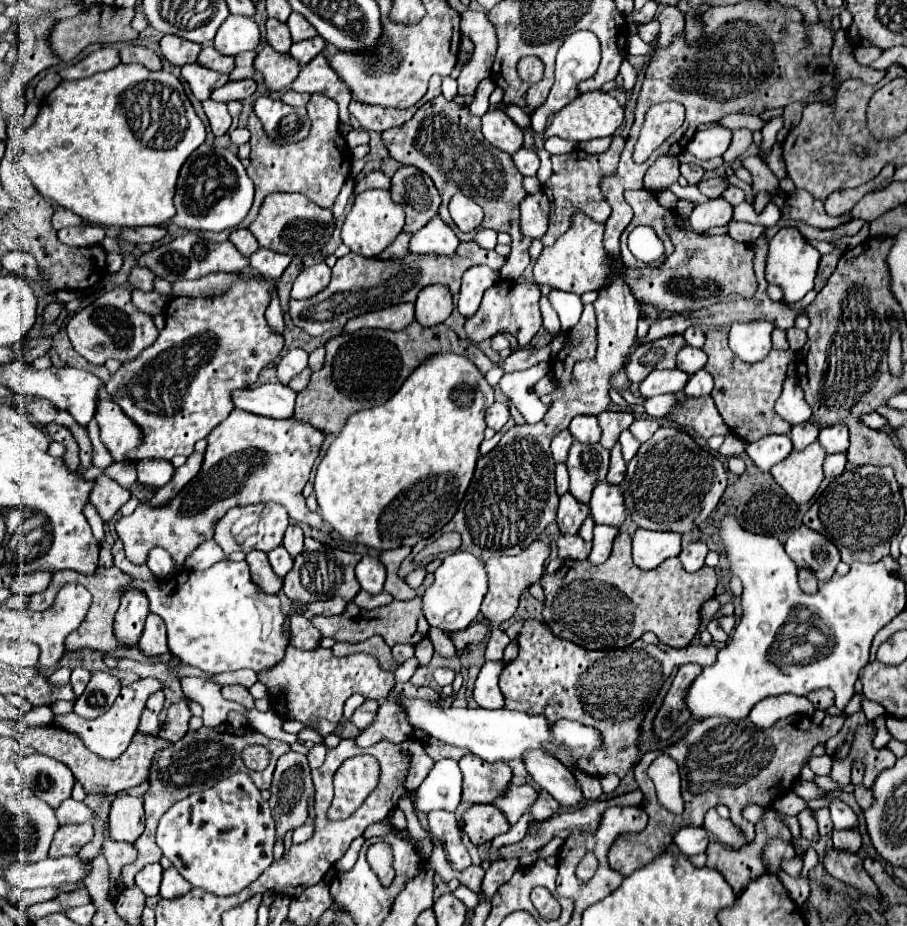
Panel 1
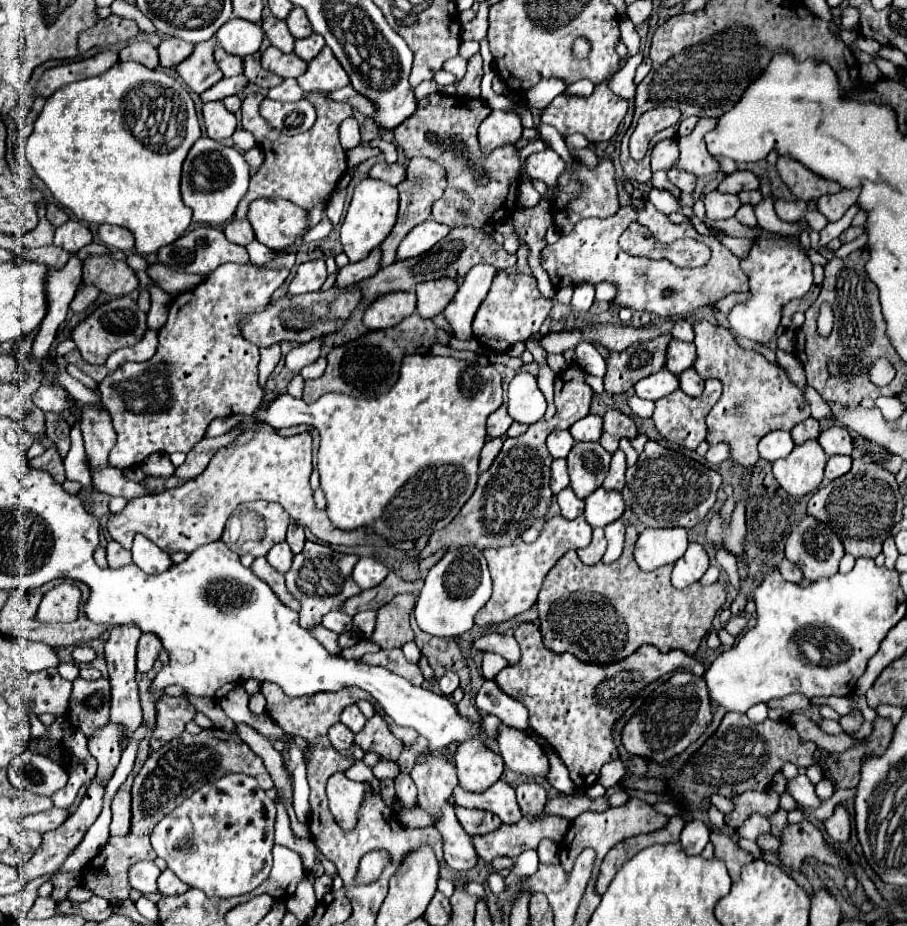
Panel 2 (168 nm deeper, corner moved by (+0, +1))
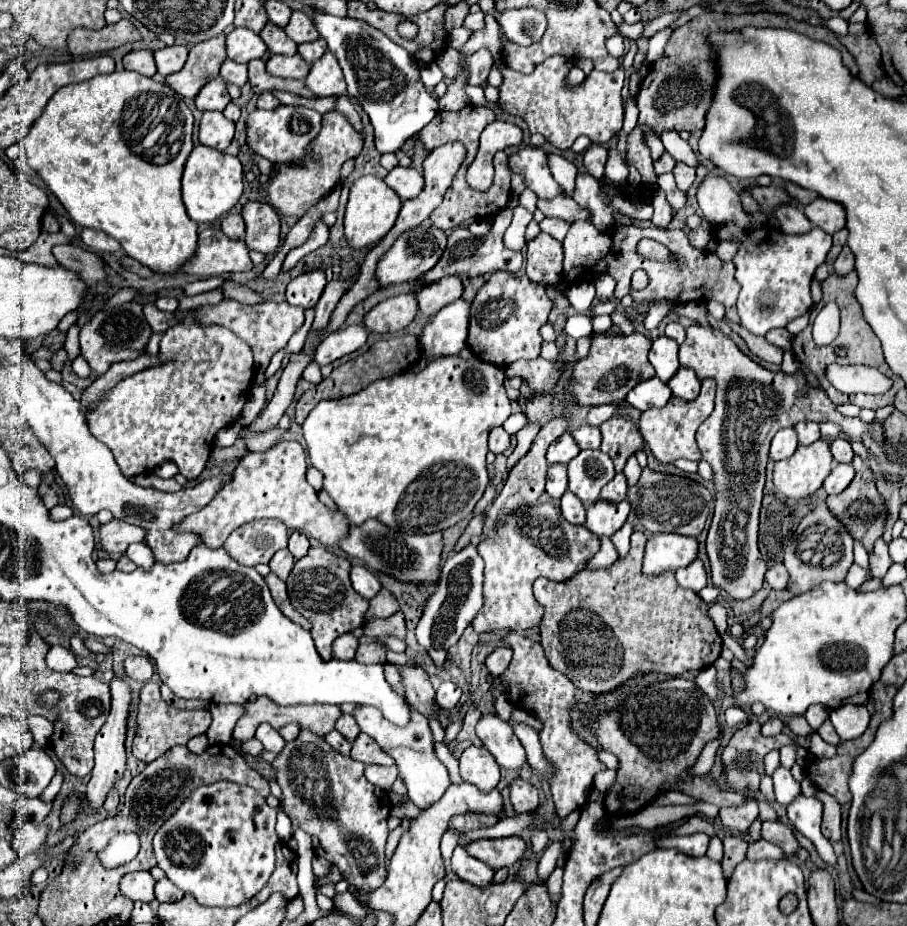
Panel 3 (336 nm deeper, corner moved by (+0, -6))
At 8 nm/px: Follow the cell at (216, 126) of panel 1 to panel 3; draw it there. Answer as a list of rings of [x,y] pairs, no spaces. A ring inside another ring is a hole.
[[[204,112],[198,138],[204,146],[226,150],[234,138],[234,122],[230,122],[222,112]]]

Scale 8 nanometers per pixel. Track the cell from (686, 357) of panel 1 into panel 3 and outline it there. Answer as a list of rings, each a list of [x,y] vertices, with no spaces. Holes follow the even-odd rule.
[[[658,336],[650,348],[650,364],[654,366],[656,376],[662,382],[668,382],[680,368],[678,344],[674,340],[670,340],[668,336]]]

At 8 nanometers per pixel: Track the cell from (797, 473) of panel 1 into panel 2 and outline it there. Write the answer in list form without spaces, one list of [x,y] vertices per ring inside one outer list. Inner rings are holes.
[[[806,441],[796,445],[786,459],[772,463],[774,477],[792,497],[804,497],[816,491],[822,481],[822,471],[828,455],[822,451],[818,441]]]

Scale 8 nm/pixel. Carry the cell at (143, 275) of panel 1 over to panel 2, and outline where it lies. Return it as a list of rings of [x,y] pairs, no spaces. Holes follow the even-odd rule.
[[[110,255],[104,257],[88,257],[84,259],[84,283],[96,285],[102,293],[112,297],[130,295],[138,289],[138,275],[130,269],[126,261],[116,261]]]

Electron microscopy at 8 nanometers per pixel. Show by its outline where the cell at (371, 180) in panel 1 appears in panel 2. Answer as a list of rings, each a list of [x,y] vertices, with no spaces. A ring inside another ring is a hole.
[[[380,161],[380,163],[376,163],[376,165],[370,169],[368,175],[370,175],[372,179],[380,179],[380,181],[386,181],[386,183],[390,183],[390,185],[398,185],[398,183],[406,177],[406,171],[404,171],[404,167],[398,165],[398,163],[388,165],[388,163]]]

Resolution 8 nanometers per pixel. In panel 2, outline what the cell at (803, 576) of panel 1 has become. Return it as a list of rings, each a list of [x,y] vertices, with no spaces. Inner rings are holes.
[[[784,559],[778,567],[780,567],[782,577],[786,577],[786,581],[790,581],[790,583],[802,583],[804,577],[802,577],[802,571],[798,571],[798,565],[794,565],[788,559]]]

